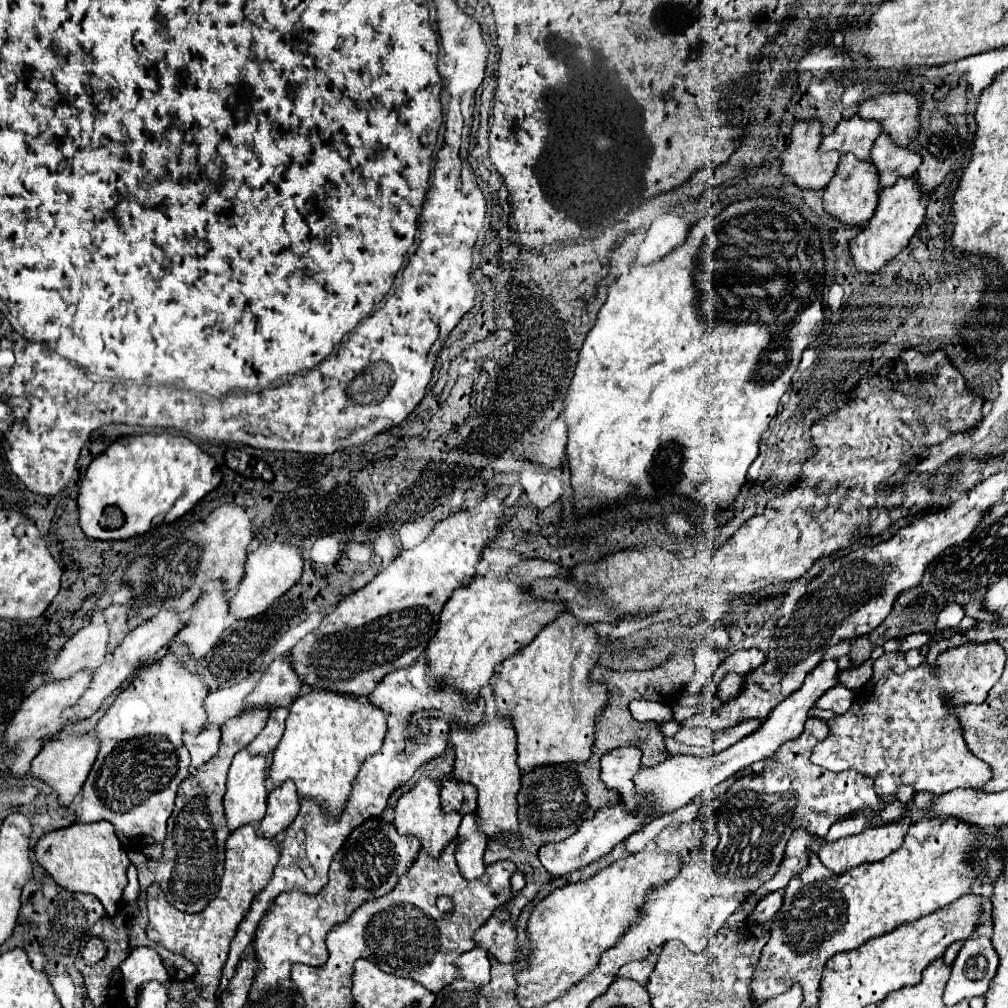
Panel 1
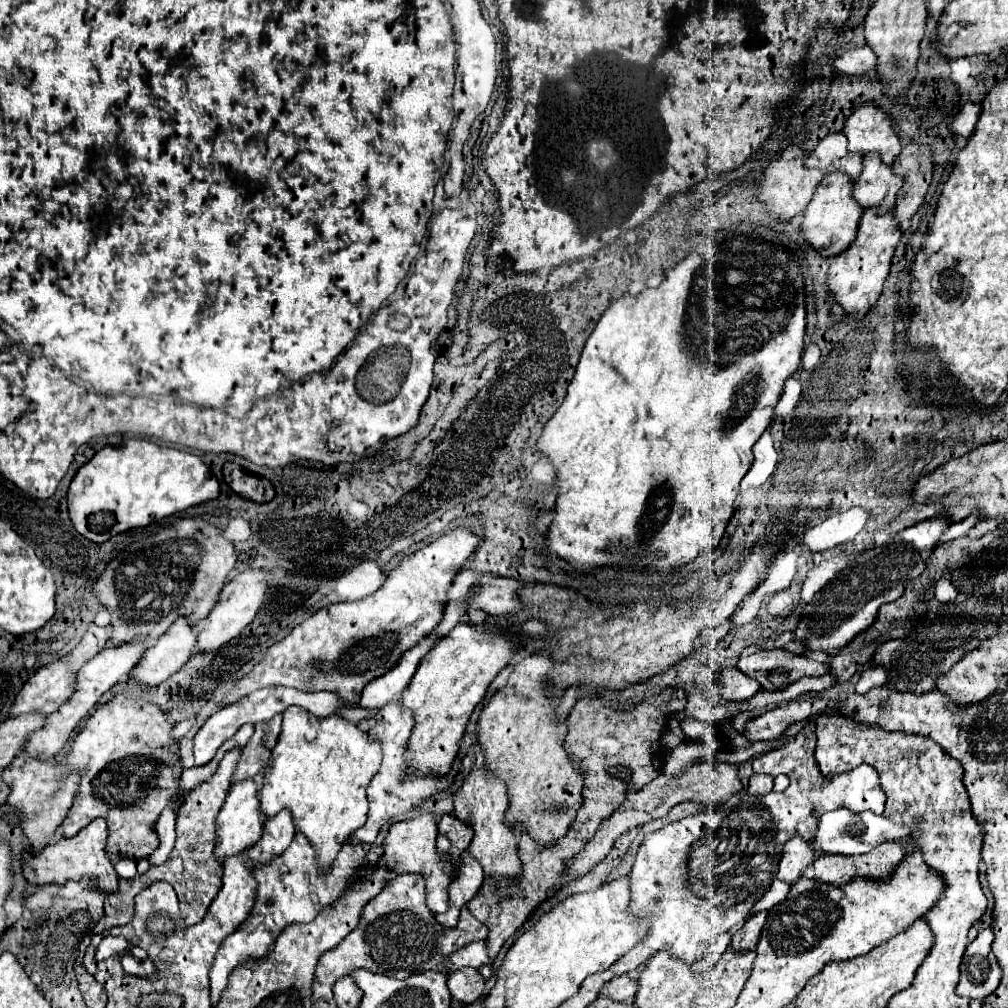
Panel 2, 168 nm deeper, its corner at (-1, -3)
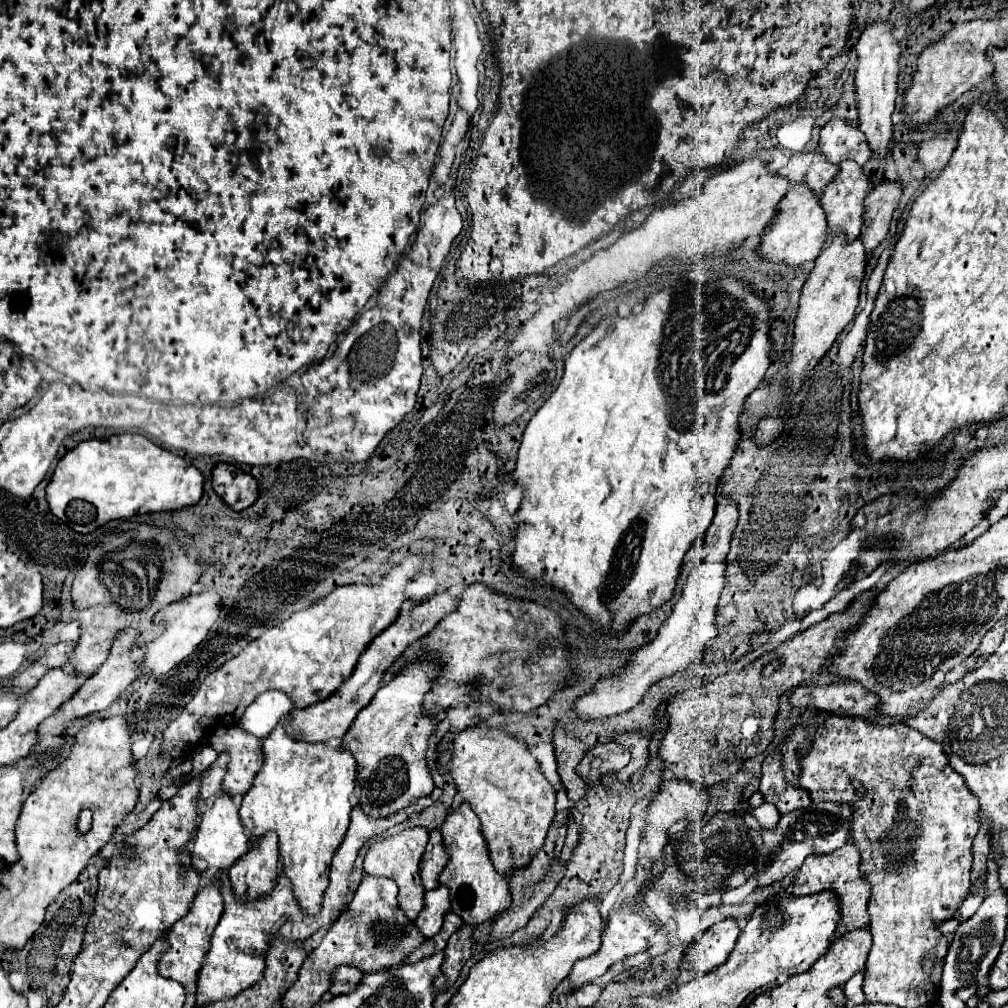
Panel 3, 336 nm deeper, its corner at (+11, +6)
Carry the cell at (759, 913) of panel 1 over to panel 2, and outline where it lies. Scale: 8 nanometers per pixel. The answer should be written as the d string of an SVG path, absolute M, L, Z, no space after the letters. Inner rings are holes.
M754 913L742 929L738 929L732 937L732 945L736 951L748 951L748 949L754 949L758 939L760 939L760 933L762 933L762 927L766 923L766 913Z

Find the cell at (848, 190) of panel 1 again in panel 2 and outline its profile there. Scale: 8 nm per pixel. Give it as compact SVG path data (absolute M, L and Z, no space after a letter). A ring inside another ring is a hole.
M842 171L826 173L824 179L820 181L820 187L816 189L816 195L812 197L812 201L804 211L802 219L804 239L826 257L842 253L848 247L848 243L852 243L852 239L856 237L856 227L862 219L864 207L860 207L860 203L854 199L852 187L854 181L846 173Z

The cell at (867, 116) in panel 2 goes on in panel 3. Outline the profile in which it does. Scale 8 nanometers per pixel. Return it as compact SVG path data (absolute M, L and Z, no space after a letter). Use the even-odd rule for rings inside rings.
M830 120L820 130L818 150L832 164L854 160L858 166L864 166L872 156L872 152L868 150L868 142L864 142L864 134L860 134L856 126L850 126L844 120Z

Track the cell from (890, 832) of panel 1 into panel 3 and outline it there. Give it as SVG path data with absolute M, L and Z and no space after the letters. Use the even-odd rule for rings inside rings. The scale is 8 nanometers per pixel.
M852 842L844 844L840 850L836 850L836 854L828 854L824 858L806 858L804 866L794 876L792 894L804 896L804 894L814 894L824 890L832 892L840 904L840 916L842 916L838 922L838 930L844 930L846 934L856 928L868 928L868 912L866 912L868 884L858 872L858 866L860 866L860 856L858 856L858 848Z

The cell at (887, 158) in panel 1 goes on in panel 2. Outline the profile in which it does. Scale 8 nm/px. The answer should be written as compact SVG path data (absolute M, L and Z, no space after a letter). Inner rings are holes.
M878 153L864 155L864 171L854 185L854 197L862 207L882 205L888 211L896 203L896 195L902 189L904 179L894 173L892 165L884 163Z

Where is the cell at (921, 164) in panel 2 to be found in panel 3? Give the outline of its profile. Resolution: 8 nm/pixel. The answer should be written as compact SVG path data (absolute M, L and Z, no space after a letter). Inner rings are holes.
M880 182L878 188L872 190L864 200L864 222L862 222L860 240L864 242L864 250L868 256L886 238L890 230L892 212L898 206L900 194L902 190L898 184Z

